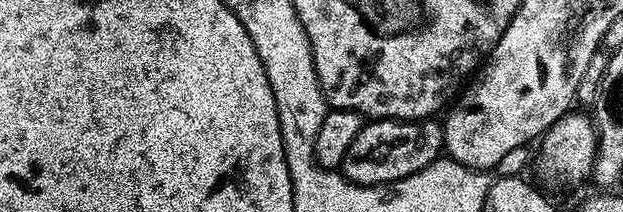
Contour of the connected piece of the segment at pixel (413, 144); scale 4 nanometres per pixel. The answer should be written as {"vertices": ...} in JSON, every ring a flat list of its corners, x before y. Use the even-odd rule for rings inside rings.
{"vertices":[[368,124,360,127,349,154,343,159,342,173,355,184,387,184,409,174,417,174,425,166,440,159,444,151,442,131,430,132,427,126,402,124]]}

